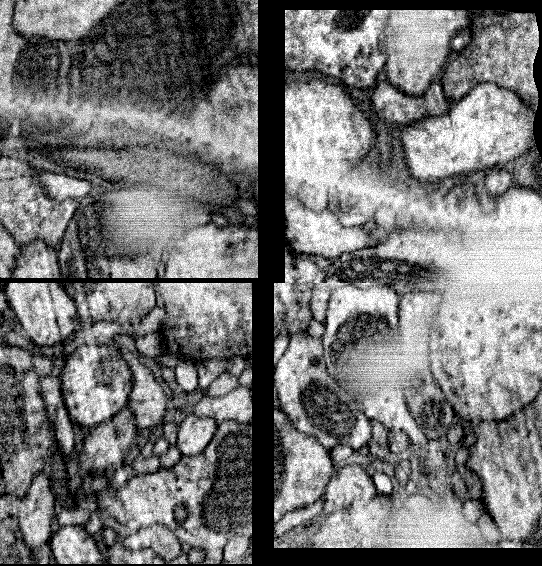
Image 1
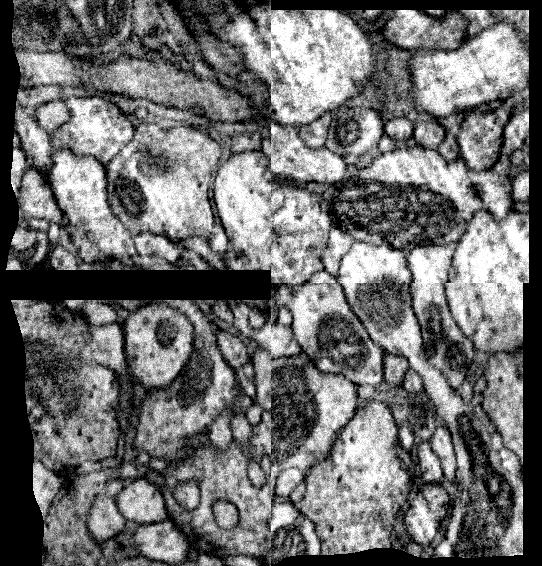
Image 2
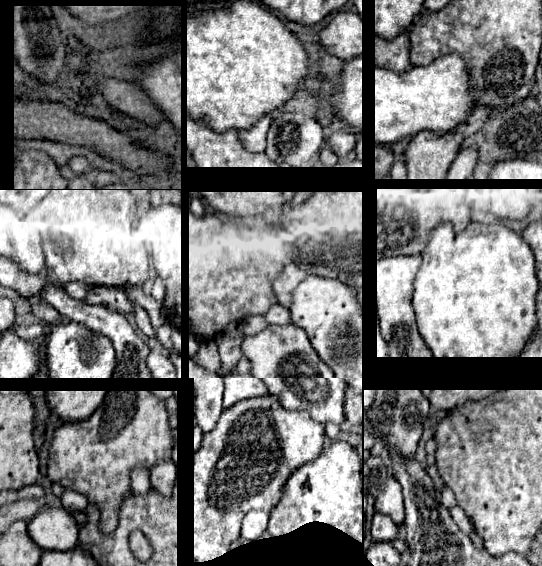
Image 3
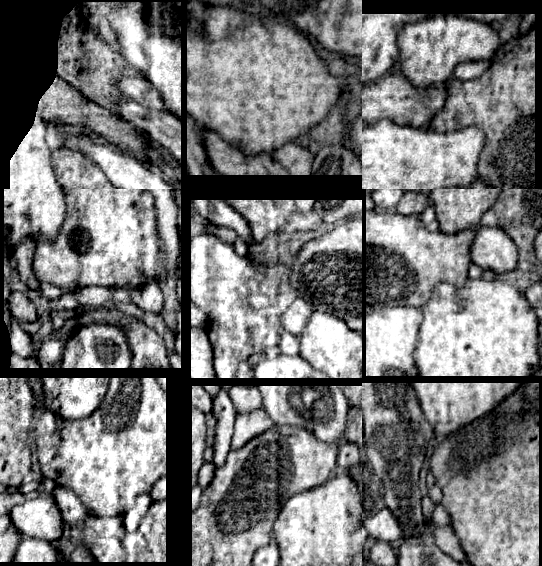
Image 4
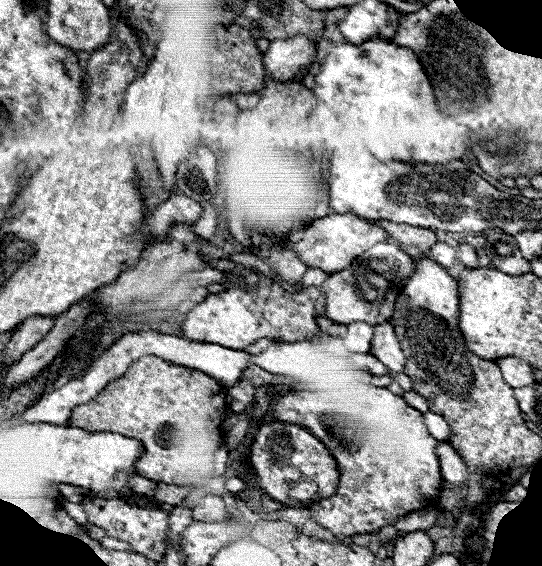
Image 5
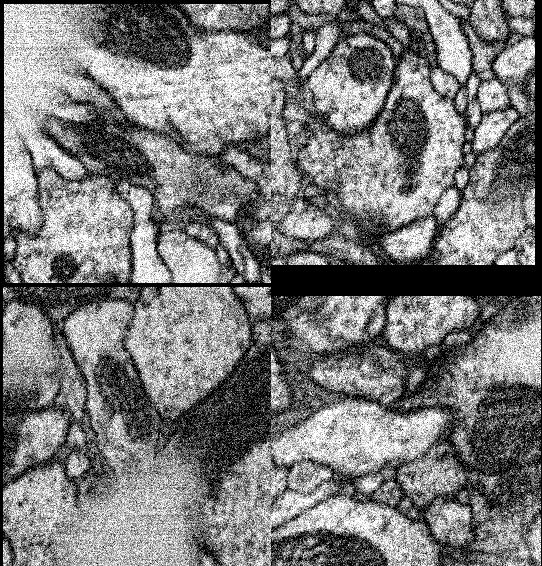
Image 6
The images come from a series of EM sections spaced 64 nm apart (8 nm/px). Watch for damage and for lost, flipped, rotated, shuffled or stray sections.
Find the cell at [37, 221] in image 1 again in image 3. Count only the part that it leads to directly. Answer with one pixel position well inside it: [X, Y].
[36, 184]

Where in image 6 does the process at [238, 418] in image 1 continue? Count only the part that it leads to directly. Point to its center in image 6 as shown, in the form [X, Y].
[493, 130]

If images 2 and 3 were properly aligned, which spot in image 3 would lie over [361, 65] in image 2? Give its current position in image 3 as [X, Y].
[306, 75]

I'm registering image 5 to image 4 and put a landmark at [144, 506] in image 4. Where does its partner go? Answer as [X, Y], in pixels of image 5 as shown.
[442, 450]

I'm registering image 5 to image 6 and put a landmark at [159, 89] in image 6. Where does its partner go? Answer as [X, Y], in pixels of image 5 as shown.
[46, 278]

